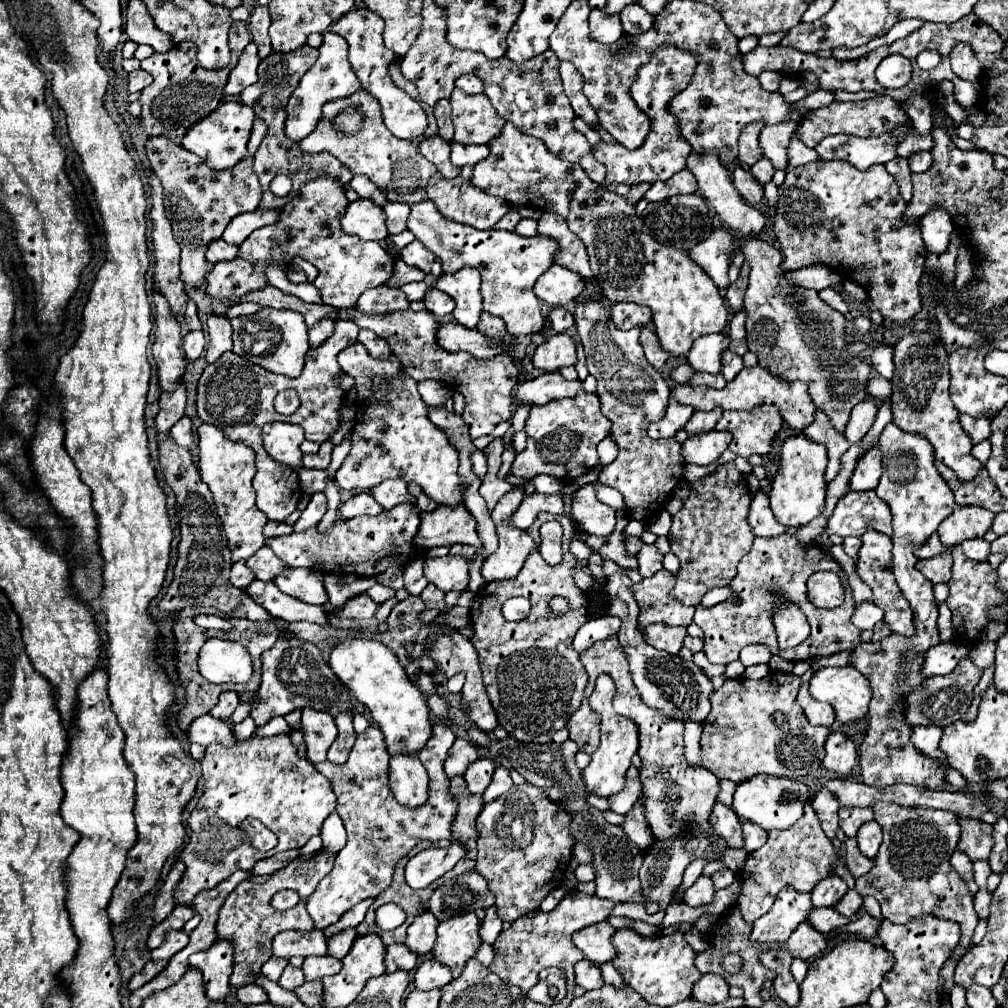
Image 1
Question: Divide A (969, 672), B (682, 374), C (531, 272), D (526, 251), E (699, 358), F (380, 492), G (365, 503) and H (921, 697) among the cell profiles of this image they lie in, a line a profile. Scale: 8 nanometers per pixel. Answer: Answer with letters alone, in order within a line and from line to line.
A H
B
C D
E
F
G

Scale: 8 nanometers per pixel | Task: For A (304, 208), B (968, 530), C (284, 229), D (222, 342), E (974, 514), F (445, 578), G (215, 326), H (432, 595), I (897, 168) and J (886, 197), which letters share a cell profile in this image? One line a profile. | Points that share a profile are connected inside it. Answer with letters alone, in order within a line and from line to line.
A C
B E
D G
F
H
I
J

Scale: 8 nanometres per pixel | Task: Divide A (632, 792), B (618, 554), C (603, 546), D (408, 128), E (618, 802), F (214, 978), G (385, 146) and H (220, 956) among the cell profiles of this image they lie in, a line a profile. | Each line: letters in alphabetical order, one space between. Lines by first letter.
A E
B C
D
F H
G

